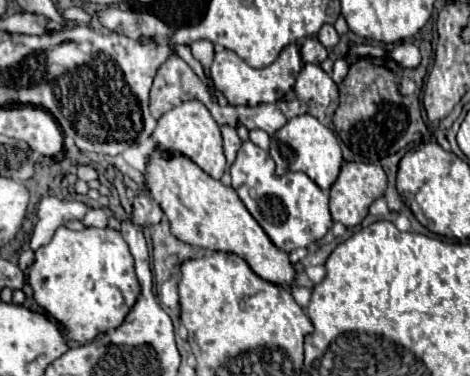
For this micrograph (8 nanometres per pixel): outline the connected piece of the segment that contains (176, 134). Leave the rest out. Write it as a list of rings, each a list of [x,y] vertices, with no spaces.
[[[186,101],[172,111],[164,113],[158,119],[158,125],[154,129],[152,143],[156,149],[168,151],[168,153],[182,153],[190,157],[200,169],[204,169],[210,177],[220,179],[226,169],[226,157],[223,153],[223,139],[220,135],[218,123],[210,117],[210,111],[200,101]]]

